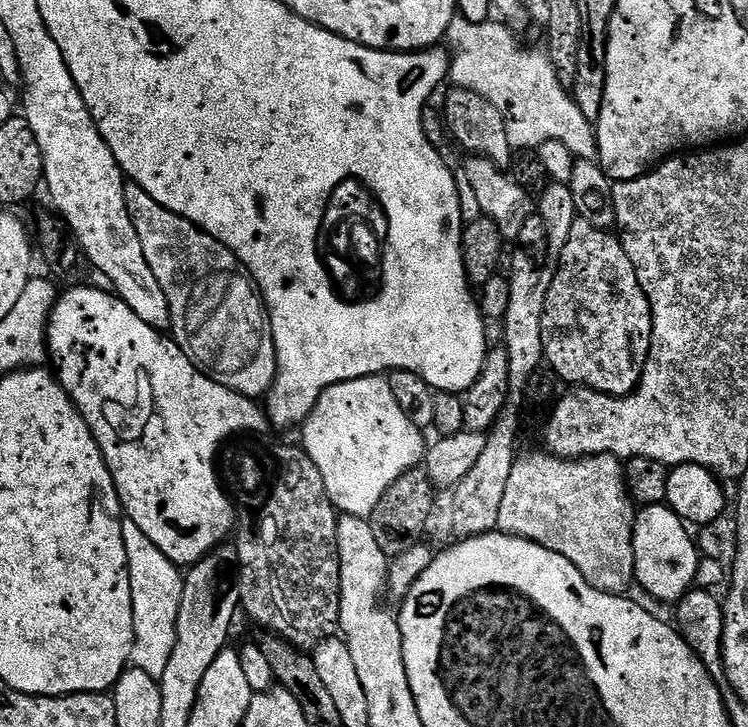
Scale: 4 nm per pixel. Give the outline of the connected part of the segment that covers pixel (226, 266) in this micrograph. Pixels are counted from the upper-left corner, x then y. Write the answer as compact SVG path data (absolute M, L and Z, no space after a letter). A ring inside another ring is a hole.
M125 183L124 193L126 210L130 210L134 230L138 230L138 242L142 242L142 254L146 254L146 262L150 262L150 270L154 270L154 278L158 278L168 299L172 315L170 332L176 343L214 382L243 396L263 397L276 380L276 347L264 297L260 295L252 275L225 244L206 234L198 225L154 202L142 186Z

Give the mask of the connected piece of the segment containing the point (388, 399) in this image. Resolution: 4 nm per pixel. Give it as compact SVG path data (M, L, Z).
M383 375L363 376L330 386L302 425L302 447L318 466L337 513L368 518L382 494L426 455L425 433L402 414Z

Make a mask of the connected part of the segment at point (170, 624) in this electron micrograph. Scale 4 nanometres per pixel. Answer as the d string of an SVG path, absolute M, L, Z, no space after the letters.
M130 519L124 520L122 526L122 542L126 546L126 562L130 570L130 598L132 599L132 609L134 610L134 646L132 647L131 667L138 670L146 670L146 674L157 678L162 675L166 666L170 662L170 654L174 654L174 642L178 634L178 606L182 606L182 586L184 585L184 576L181 569L134 522Z

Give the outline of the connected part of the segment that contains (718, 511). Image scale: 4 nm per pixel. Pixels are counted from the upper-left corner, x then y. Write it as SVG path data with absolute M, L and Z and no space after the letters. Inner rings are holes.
M677 464L669 471L666 503L643 505L632 527L634 580L638 588L640 584L641 590L649 592L656 600L676 602L697 583L702 556L684 520L688 524L712 526L724 512L724 492L720 487L721 481L710 468Z

